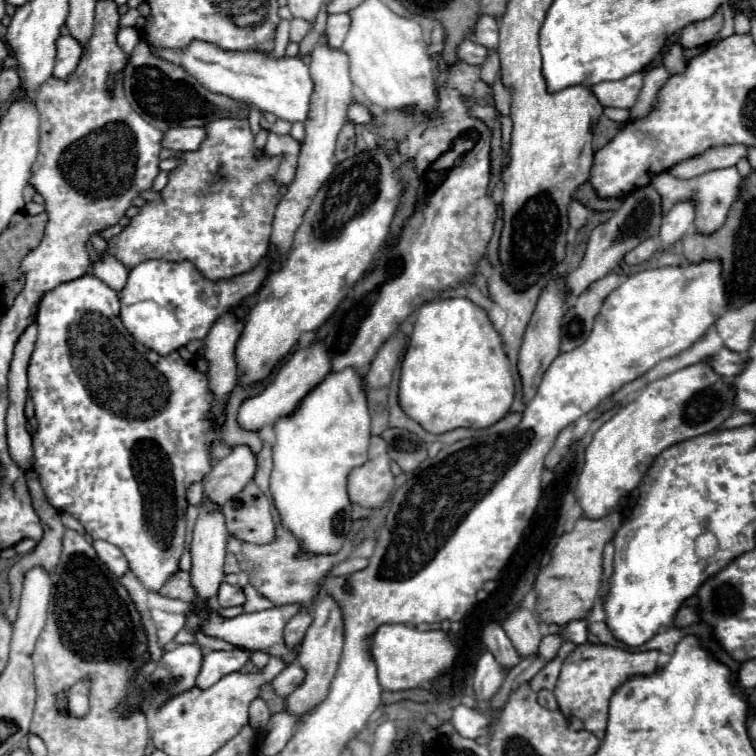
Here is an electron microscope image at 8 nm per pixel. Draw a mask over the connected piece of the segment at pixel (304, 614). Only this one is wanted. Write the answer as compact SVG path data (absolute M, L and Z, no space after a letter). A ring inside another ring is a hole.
M310 610L298 612L298 614L286 624L286 630L284 630L286 644L288 644L288 646L298 646L298 644L304 640L304 634L306 634L306 630L308 630L310 624L312 624L312 614L310 614Z

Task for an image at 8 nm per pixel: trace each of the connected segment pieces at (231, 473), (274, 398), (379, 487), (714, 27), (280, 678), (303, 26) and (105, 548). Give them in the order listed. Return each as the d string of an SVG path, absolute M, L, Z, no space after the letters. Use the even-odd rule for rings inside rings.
M236 446L212 470L204 476L204 498L224 506L234 494L238 494L256 472L256 456L248 446Z
M310 344L302 350L296 350L290 360L278 370L276 378L256 396L244 400L238 410L238 426L244 430L260 430L266 424L274 424L276 418L282 418L284 414L290 414L300 398L304 398L312 386L324 380L324 376L330 372L330 358L322 344Z
M378 454L364 466L352 470L348 476L348 496L354 504L364 508L382 508L394 488L394 476L390 472L390 458Z
M718 8L712 18L706 18L704 22L692 22L692 26L684 26L678 42L682 48L708 44L720 32L722 24L724 24L724 14L722 14L722 8Z
M298 662L288 664L274 680L272 680L272 688L278 696L286 698L292 690L296 690L296 686L304 680L304 670L298 666Z
M294 18L292 22L290 22L290 40L292 42L300 42L306 34L308 34L308 30L310 30L310 22L304 22L304 20L300 20L300 18Z
M94 540L92 546L94 546L98 558L108 566L108 570L112 570L112 574L122 576L128 570L126 558L122 556L122 552L114 544L110 544L106 540Z

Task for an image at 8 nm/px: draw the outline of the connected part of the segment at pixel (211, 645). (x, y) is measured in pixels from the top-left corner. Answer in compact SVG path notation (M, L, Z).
M208 638L208 644L206 644L206 640L202 640L200 644L204 648L208 646L208 650L236 650L236 648L240 648L240 646L232 646L230 642L224 642L224 640L218 640L218 638Z

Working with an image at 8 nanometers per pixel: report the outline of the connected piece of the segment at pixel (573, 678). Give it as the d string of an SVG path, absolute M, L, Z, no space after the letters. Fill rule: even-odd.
M582 644L578 646L562 664L554 696L558 700L558 706L566 718L576 716L584 722L584 728L596 738L604 738L606 734L606 720L608 720L608 702L612 694L632 676L638 674L654 674L656 672L656 650L646 650L646 652L628 652L604 644Z

